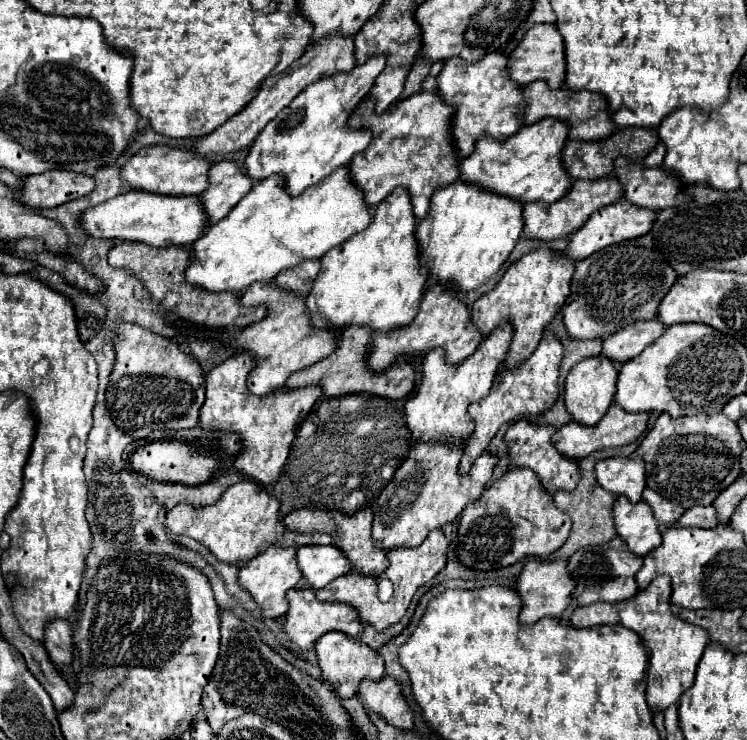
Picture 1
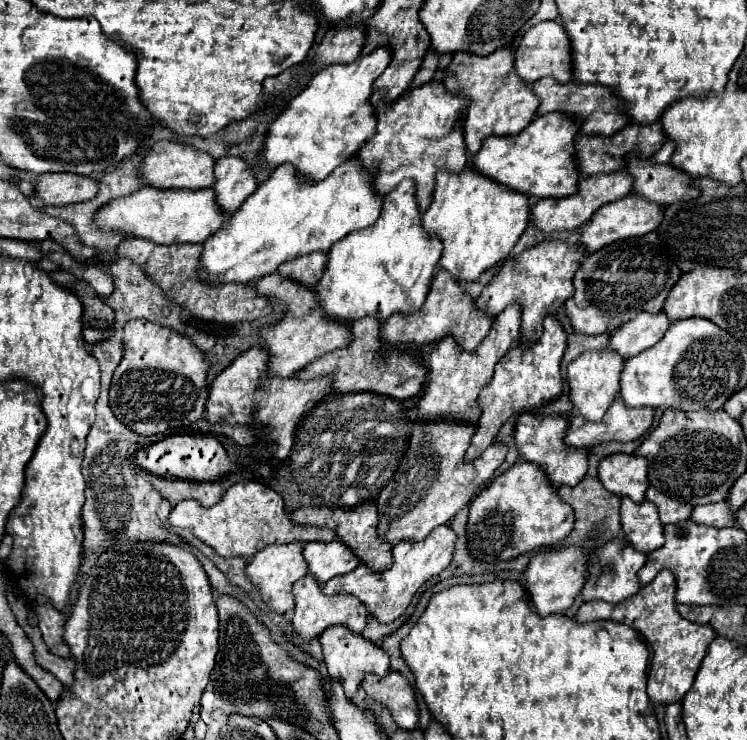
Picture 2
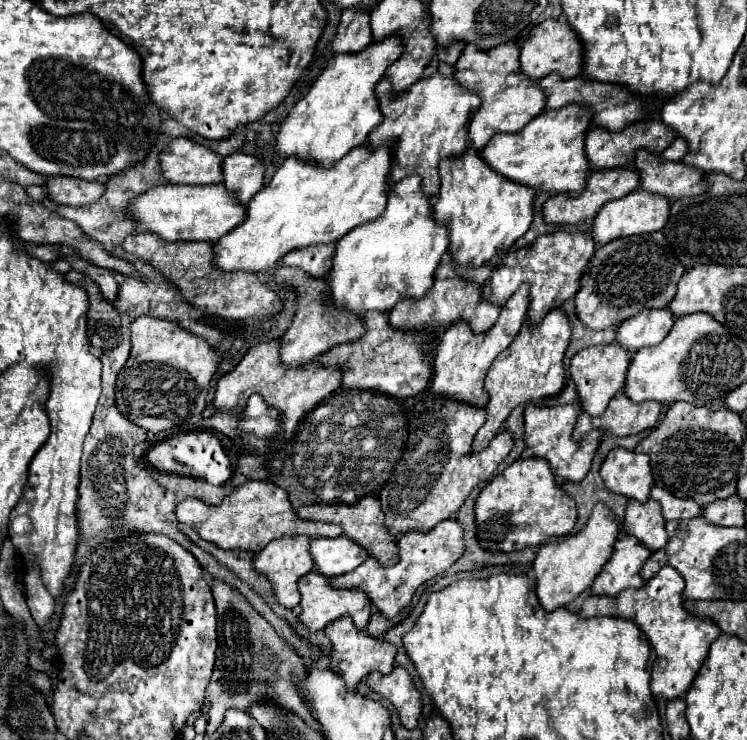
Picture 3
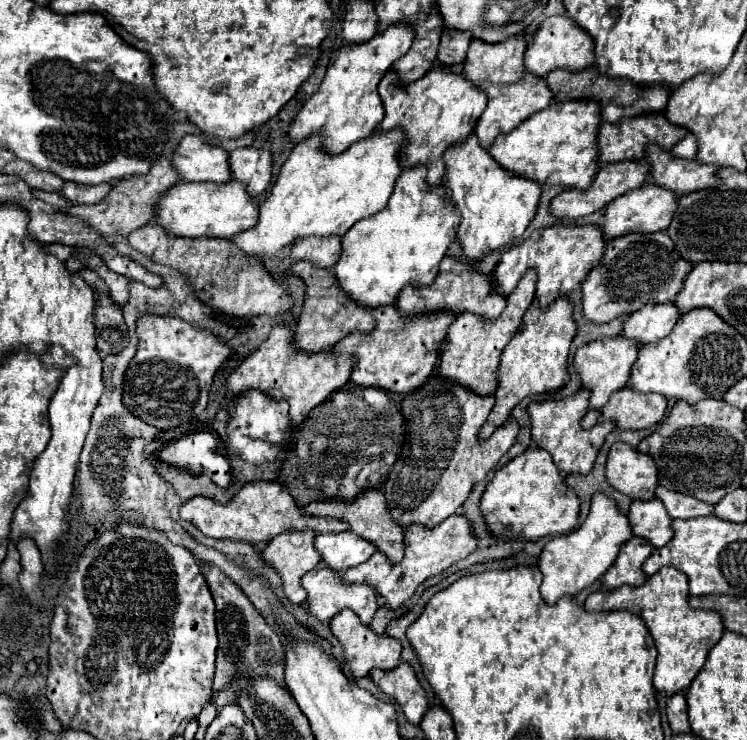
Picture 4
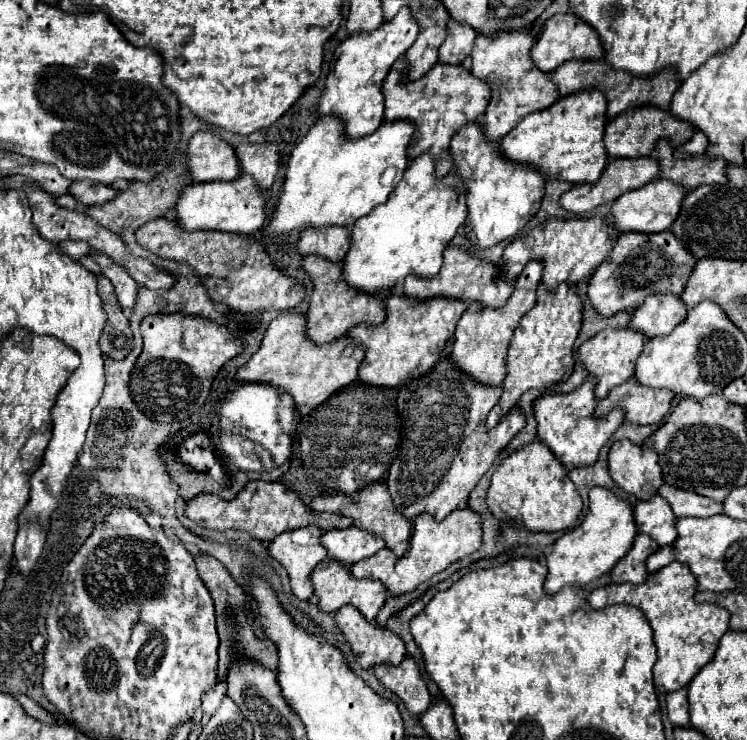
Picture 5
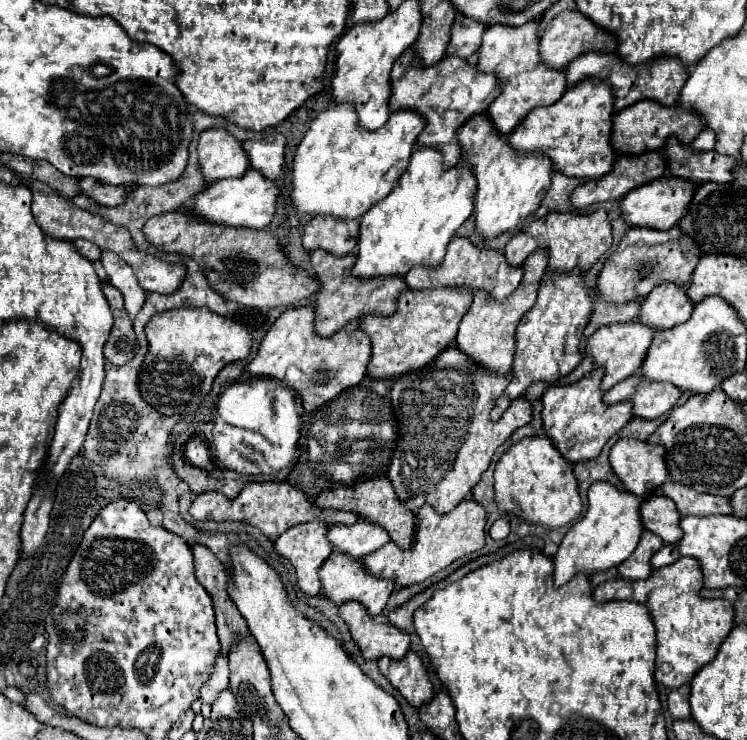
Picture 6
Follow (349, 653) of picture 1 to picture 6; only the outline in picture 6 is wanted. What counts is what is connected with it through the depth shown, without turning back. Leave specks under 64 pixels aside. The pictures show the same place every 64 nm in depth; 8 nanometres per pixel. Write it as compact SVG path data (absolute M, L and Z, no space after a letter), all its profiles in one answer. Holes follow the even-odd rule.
M348 602L348 604L342 604L340 606L340 616L344 618L344 622L348 624L348 630L354 638L354 642L358 644L360 648L360 654L364 660L380 660L384 656L388 656L390 660L402 660L404 654L408 652L408 646L410 646L410 636L404 634L402 630L394 628L392 624L384 622L384 620L374 620L368 616L368 612L364 612L364 606L362 604L356 604L356 602Z

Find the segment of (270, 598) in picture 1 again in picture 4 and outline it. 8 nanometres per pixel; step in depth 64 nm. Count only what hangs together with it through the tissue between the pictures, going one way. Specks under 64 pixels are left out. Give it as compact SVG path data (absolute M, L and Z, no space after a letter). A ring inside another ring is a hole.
M312 530L286 532L276 536L262 550L262 560L278 572L282 578L284 594L292 604L302 604L306 600L300 578L320 562L320 554L312 544L314 536L316 534Z

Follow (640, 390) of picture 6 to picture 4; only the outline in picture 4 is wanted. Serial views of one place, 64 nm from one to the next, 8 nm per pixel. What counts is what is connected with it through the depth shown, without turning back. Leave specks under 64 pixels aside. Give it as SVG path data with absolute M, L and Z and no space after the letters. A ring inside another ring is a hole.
M628 386L614 392L608 404L596 412L586 412L582 418L582 428L592 428L598 422L614 422L618 430L644 430L662 420L666 414L668 400L664 396L640 396Z

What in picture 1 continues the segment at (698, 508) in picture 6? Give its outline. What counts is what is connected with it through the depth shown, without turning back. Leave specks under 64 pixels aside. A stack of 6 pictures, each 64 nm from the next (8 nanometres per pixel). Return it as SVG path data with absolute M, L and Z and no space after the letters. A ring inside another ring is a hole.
M646 488L646 490L644 490L642 500L652 508L654 518L656 518L662 526L666 526L666 524L674 522L674 520L676 520L676 518L680 518L680 516L682 516L682 512L684 512L684 508L682 508L680 504L672 504L670 500L664 500L660 494L656 494L656 492L654 492L654 490L650 490L650 488Z

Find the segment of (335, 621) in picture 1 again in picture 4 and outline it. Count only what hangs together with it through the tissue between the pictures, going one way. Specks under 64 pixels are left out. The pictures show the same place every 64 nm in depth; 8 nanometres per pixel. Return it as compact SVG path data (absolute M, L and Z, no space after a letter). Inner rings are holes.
M322 564L312 568L302 578L302 588L308 594L308 598L304 602L306 612L310 616L318 618L320 622L330 622L340 610L350 608L360 618L362 624L370 624L374 612L378 610L378 598L376 598L376 592L372 592L372 588L368 588L366 584L340 584L340 574L328 572L328 568L322 568Z

